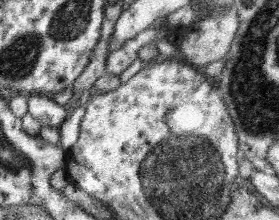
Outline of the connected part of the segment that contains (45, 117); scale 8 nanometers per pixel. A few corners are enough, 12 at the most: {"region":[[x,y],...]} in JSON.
{"region":[[27,95],[28,114],[60,130],[71,106],[51,96]]}

